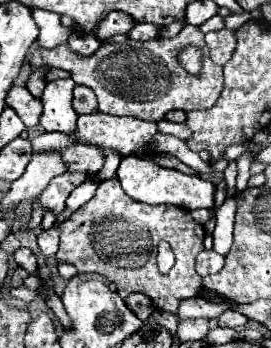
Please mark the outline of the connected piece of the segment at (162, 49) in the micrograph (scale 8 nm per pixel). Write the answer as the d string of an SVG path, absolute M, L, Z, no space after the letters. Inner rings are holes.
M186 24L180 34L172 40L152 38L146 42L126 40L122 44L104 44L96 56L78 56L68 48L68 44L60 44L52 50L38 48L30 58L32 70L36 68L60 68L70 72L70 78L76 84L88 86L94 90L98 98L98 110L110 116L134 116L140 120L160 122L170 110L206 110L212 108L222 92L224 76L222 66L208 60L208 48L204 42L204 34L198 26ZM184 46L198 46L204 52L204 68L202 76L190 76L182 66L178 66L178 50Z

